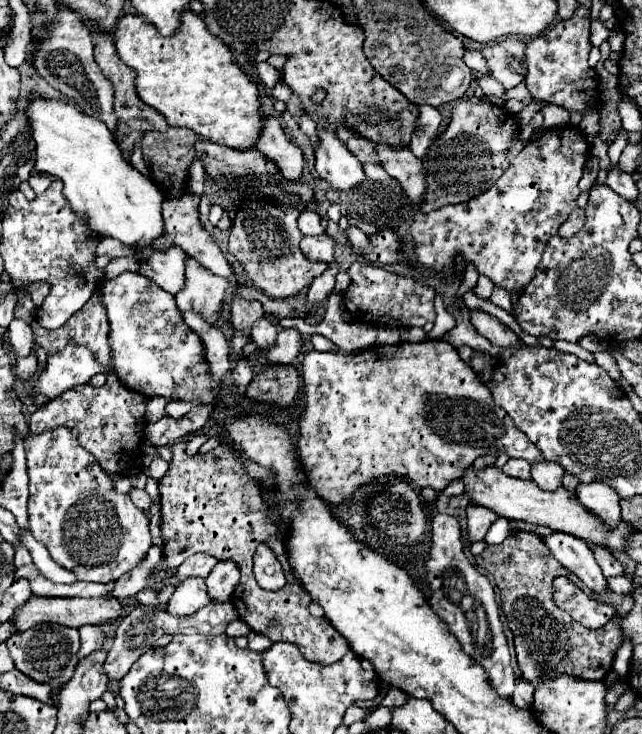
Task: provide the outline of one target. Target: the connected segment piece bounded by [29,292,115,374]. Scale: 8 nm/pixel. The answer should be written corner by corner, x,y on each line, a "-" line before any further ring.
95,292
89,302
77,310
61,328
55,328
55,330
47,330
43,326
39,326
35,320
29,324
31,330
33,330
33,338
35,338
35,350
43,348
47,354
51,352
59,352
63,350
67,344
79,344
79,346
85,346
89,348
97,362
105,368
105,374
115,374
115,366
113,366
113,358
111,358
111,344
109,344
109,322
107,322
107,316
105,316
105,306
101,304
101,294

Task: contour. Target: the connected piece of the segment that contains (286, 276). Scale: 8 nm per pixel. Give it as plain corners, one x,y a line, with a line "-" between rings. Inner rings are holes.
251,190
241,192
243,200
239,202
235,216
233,216
233,224
229,230
229,252
241,262
247,278
251,280
251,284
259,290
263,290
269,298
289,298
299,294
301,290
305,290
311,280
319,274
323,274
327,270
325,262
311,262
299,248
299,242
303,238
303,234
297,228
297,218
301,214
301,204
279,204
275,198
267,198
267,196
253,196

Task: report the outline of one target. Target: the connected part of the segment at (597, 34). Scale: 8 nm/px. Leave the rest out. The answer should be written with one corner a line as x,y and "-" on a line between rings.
601,18
591,20
591,44
599,46
601,42
605,42
611,36
611,30
605,26
605,22

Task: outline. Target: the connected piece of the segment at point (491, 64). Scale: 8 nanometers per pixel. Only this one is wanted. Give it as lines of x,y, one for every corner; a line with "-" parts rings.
503,38
483,46
481,54
487,60
489,74
505,88
513,88
525,80
523,50
525,44
519,38

